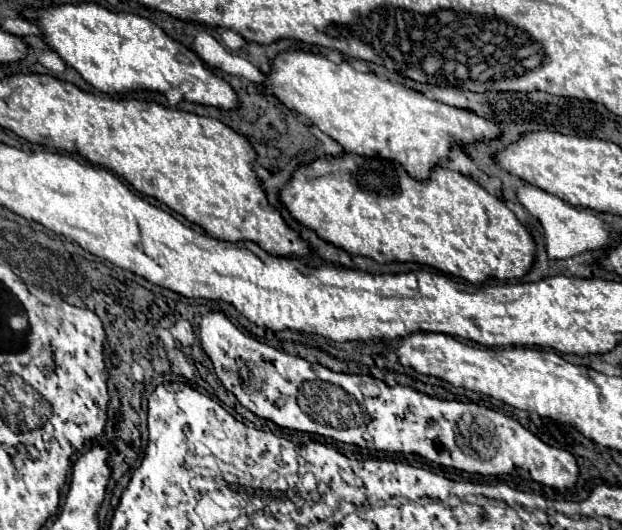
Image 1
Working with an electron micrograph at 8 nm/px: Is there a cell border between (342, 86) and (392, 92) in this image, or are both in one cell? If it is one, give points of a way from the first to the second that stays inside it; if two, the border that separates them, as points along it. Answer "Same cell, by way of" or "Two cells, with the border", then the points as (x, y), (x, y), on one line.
Same cell, by way of (367, 81)

